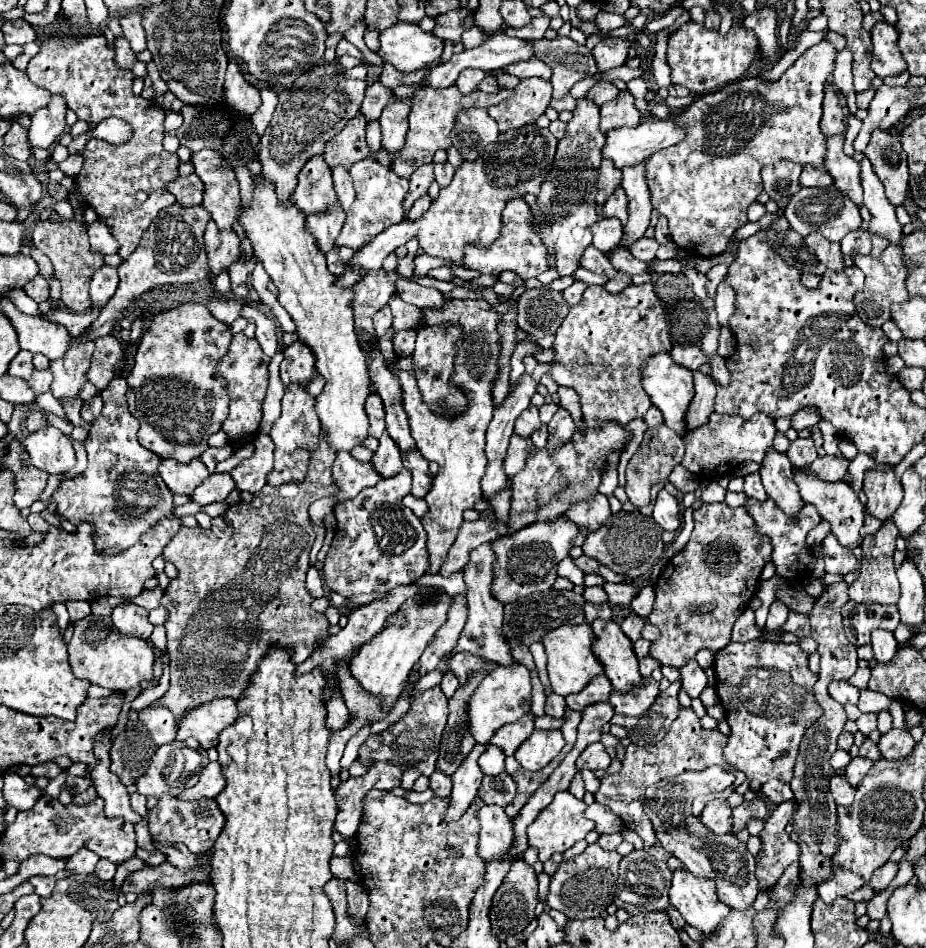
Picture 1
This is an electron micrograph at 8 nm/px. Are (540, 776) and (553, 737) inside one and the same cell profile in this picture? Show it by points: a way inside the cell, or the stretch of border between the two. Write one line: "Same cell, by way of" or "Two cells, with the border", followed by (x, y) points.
Two cells, with the border (522, 768), (533, 772), (543, 769), (544, 767), (546, 767), (546, 765), (549, 765), (562, 752), (562, 749), (567, 745)

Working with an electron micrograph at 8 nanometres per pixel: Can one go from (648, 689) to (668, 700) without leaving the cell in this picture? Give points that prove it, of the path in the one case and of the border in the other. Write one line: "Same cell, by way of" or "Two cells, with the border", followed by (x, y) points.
Two cells, with the border (615, 714), (620, 714), (623, 716), (641, 717), (644, 713), (648, 712), (648, 709), (654, 704), (654, 701), (656, 701), (658, 695), (661, 693)

